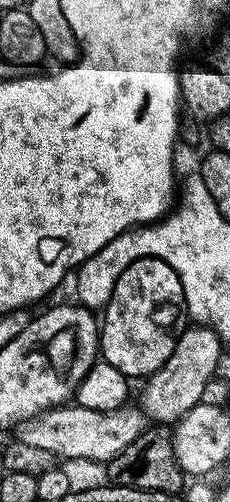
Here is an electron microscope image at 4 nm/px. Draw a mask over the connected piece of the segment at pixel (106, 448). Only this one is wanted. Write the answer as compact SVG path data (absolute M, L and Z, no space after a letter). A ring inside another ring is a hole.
M66 403L56 409L49 409L45 413L40 413L37 417L31 417L27 421L22 421L16 426L16 440L23 443L31 443L35 447L44 447L46 451L51 451L54 458L66 457L69 461L101 461L107 463L113 457L120 455L128 445L147 428L147 418L140 408L126 403L119 409L112 409L104 413L103 411L91 411L76 403Z

